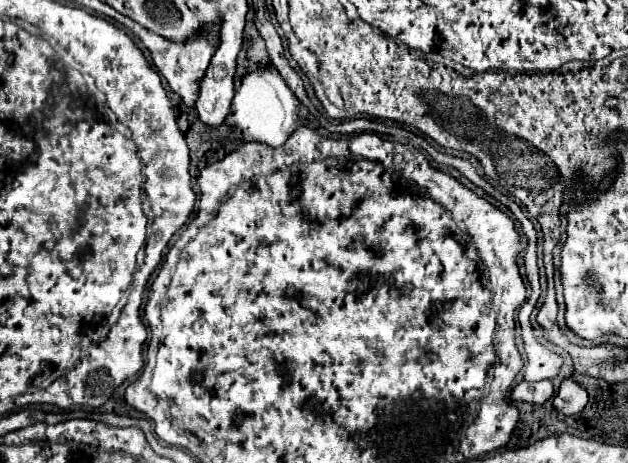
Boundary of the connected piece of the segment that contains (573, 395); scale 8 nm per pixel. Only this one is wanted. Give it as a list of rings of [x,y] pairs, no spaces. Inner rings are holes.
[[[565,379],[559,387],[557,397],[553,399],[555,411],[563,415],[577,415],[585,409],[585,405],[587,405],[587,391],[573,379]]]

